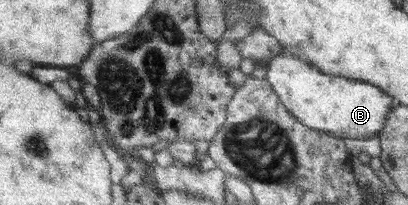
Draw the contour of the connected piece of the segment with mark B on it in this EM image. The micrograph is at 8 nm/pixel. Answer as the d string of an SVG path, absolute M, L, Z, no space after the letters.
M286 52L278 53L266 63L266 81L285 109L307 128L340 139L368 139L384 127L391 112L392 97L376 85L321 73L312 63Z

